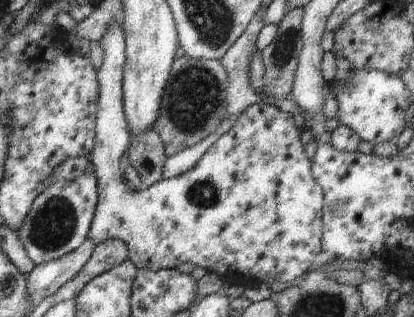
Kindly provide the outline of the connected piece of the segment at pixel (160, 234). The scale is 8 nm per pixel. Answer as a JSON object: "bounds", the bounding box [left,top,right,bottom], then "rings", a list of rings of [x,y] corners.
{"bounds":[88,24,324,284],"rings":[[[116,24],[100,40],[100,46],[105,52],[105,58],[102,67],[98,71],[97,79],[99,84],[99,103],[96,113],[96,136],[94,141],[94,148],[91,150],[91,166],[94,170],[97,180],[98,200],[94,211],[94,216],[88,231],[88,239],[95,245],[109,240],[121,240],[128,247],[128,259],[137,267],[138,270],[159,271],[163,268],[178,268],[183,264],[191,264],[195,267],[203,267],[208,272],[216,273],[226,281],[231,281],[237,284],[271,284],[279,281],[279,283],[293,281],[299,275],[305,274],[314,266],[313,261],[317,259],[317,255],[322,251],[322,211],[324,204],[324,193],[321,186],[315,181],[312,174],[311,161],[305,156],[305,145],[301,143],[298,128],[296,128],[293,120],[293,114],[284,112],[276,107],[259,102],[244,109],[239,115],[236,123],[227,132],[209,147],[205,155],[195,164],[193,169],[187,171],[183,175],[174,178],[165,178],[159,180],[151,187],[130,190],[126,178],[124,177],[123,165],[124,159],[127,155],[126,151],[130,146],[131,135],[130,129],[127,125],[126,117],[123,113],[122,100],[122,77],[125,63],[125,34],[122,30],[122,25]]]}

